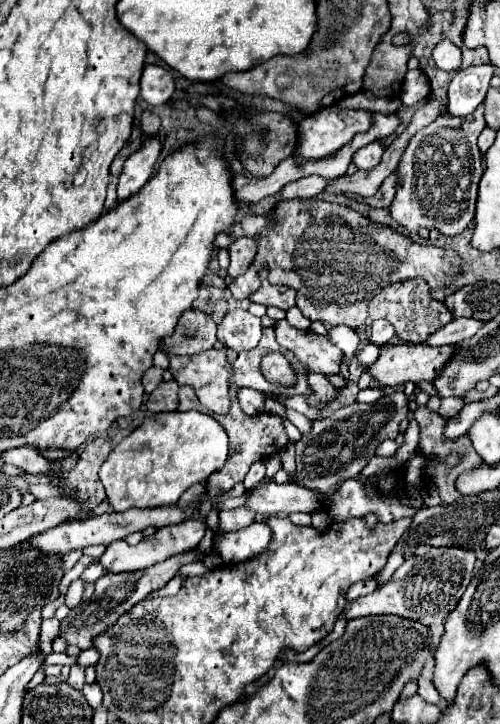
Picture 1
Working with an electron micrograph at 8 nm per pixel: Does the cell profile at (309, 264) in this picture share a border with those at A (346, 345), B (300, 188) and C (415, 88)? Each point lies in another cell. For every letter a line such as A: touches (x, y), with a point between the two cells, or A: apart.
A: touches (334, 325)
B: touches (300, 198)
C: apart

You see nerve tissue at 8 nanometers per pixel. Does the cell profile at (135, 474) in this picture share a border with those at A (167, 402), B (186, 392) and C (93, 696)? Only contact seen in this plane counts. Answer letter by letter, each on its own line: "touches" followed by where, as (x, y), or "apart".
A: touches (163, 411)
B: touches (184, 411)
C: apart

